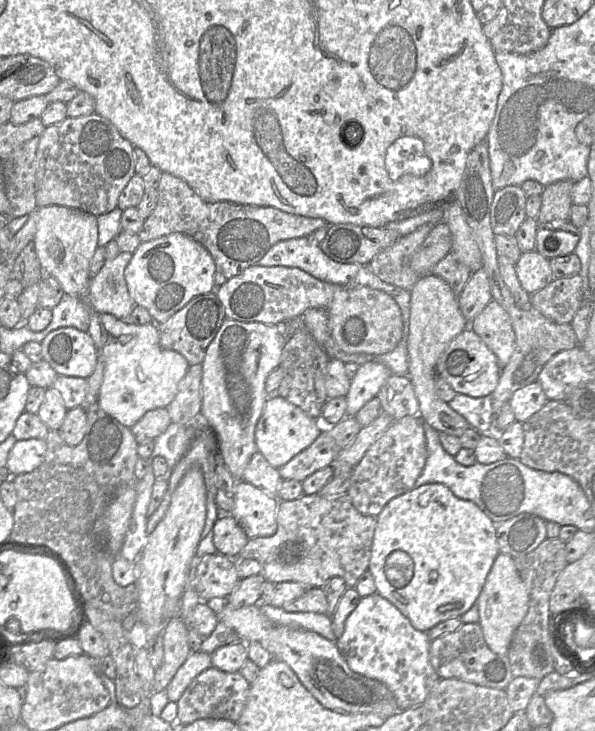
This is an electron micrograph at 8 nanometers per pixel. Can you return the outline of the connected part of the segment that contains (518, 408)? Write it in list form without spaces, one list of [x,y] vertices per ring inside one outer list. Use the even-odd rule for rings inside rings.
[[[534,382],[517,390],[510,399],[509,404],[515,420],[523,424],[535,413],[539,412],[547,401],[549,400],[540,383]]]

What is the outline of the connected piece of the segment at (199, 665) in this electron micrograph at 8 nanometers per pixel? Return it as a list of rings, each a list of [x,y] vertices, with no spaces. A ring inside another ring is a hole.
[[[201,651],[191,652],[166,687],[169,701],[177,703],[190,683],[210,667],[210,654]]]

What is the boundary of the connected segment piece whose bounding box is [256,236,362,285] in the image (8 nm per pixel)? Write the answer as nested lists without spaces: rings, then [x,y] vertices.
[[[307,236],[277,242],[256,265],[297,267],[319,280],[338,285],[352,285],[354,278],[362,266],[357,263],[342,263],[332,260],[322,251],[319,245],[312,244]]]

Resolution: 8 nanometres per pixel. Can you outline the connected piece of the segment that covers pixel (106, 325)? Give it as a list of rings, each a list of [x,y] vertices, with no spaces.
[[[108,313],[90,315],[88,333],[104,361],[104,378],[98,404],[108,415],[126,427],[133,427],[143,415],[157,408],[166,408],[175,398],[178,385],[189,364],[180,353],[160,345],[156,323],[128,324]]]

